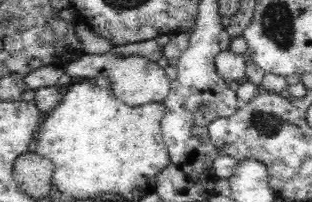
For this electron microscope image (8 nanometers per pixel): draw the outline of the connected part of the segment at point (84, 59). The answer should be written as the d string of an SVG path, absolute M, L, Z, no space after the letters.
M89 54L80 56L69 62L65 73L74 80L94 80L99 76L107 78L111 82L114 94L128 106L136 107L142 104L164 102L168 92L171 91L170 82L166 77L164 68L152 60L146 60L141 56L116 56L115 54Z

